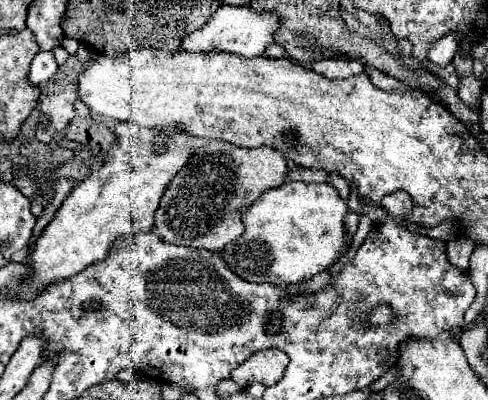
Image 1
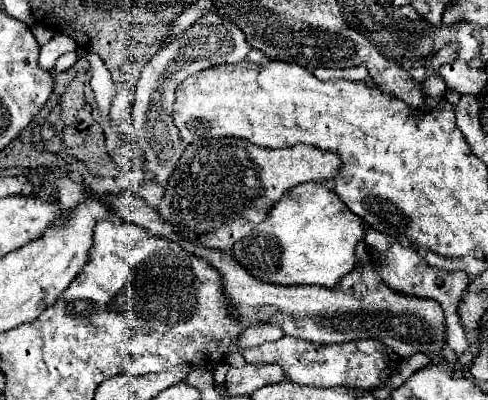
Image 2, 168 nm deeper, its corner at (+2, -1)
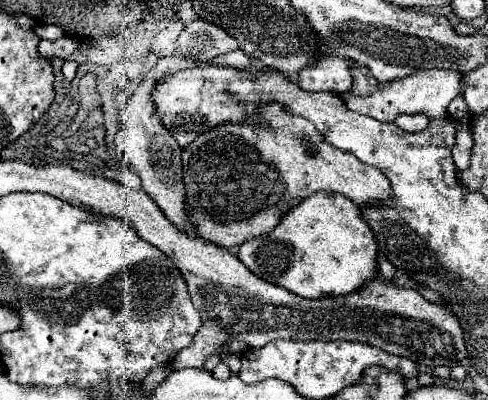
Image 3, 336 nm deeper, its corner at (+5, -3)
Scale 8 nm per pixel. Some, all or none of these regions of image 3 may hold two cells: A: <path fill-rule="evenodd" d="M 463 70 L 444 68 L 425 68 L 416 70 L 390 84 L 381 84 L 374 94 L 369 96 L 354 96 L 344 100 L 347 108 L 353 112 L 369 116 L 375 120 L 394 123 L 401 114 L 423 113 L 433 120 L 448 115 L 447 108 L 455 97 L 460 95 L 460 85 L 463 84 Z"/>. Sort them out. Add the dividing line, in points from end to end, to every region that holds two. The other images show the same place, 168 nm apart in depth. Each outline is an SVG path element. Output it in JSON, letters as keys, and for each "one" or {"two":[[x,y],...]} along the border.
{"A":"one"}

